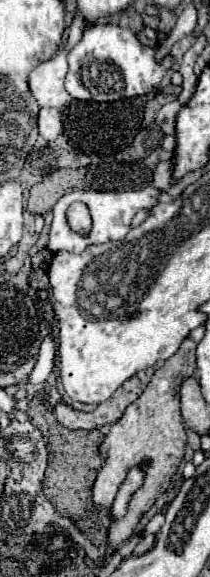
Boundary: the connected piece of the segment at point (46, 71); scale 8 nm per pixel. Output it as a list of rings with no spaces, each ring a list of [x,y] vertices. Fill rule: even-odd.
[[[82,21],[74,22],[70,27],[68,41],[63,50],[51,60],[41,62],[29,74],[29,88],[35,100],[39,102],[39,106],[51,106],[62,110],[71,104],[73,98],[63,86],[67,74],[67,54],[81,40],[85,25],[87,24]]]

